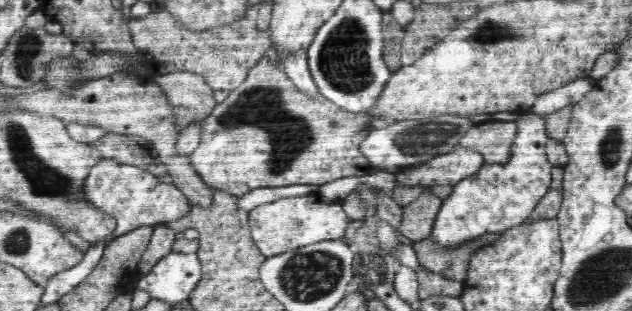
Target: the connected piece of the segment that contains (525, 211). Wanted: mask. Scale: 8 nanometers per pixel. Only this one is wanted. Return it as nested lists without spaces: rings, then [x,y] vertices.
[[[529,112],[516,121],[518,133],[514,138],[510,160],[500,164],[484,164],[478,173],[454,185],[454,191],[445,198],[434,220],[427,242],[452,250],[486,233],[501,233],[512,228],[532,214],[536,204],[550,189],[553,165],[546,153],[547,125],[540,115]]]

